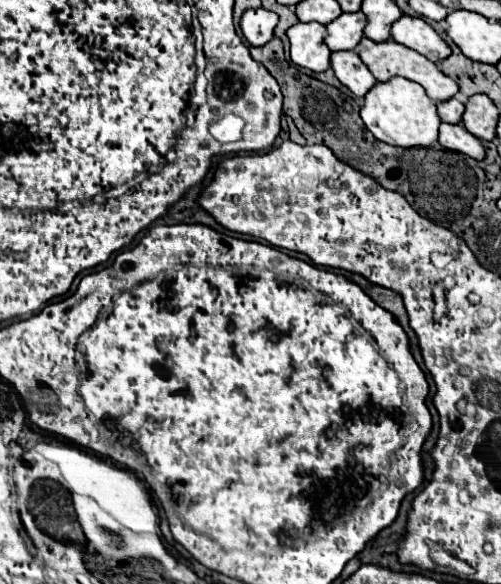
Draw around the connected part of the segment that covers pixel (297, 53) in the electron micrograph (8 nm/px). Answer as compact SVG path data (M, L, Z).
M296 23L288 29L292 63L314 73L330 67L330 49L324 43L326 27L318 23Z

